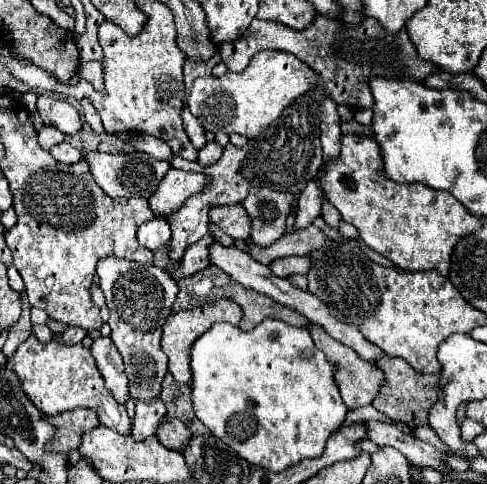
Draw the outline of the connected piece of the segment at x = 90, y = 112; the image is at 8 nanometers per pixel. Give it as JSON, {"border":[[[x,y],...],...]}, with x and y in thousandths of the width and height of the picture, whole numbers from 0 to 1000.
{"border":[[[170,202],[170,207],[166,207],[166,219],[170,219],[170,244],[175,244],[175,252],[179,252],[203,281],[216,281],[220,269],[211,264],[211,252],[207,252],[199,227],[191,223],[187,207],[183,207],[183,202]]]}

